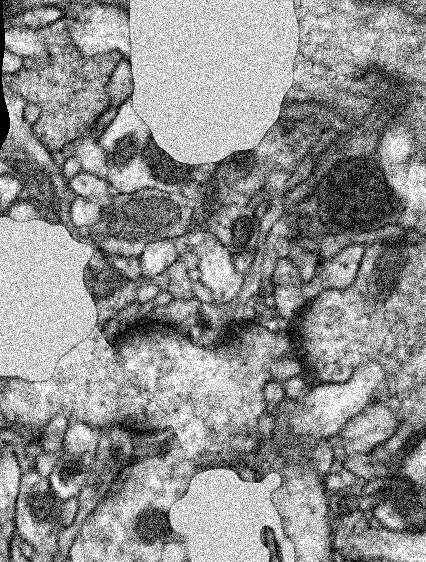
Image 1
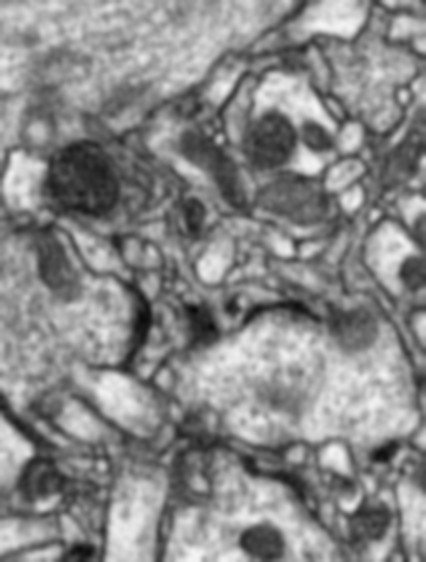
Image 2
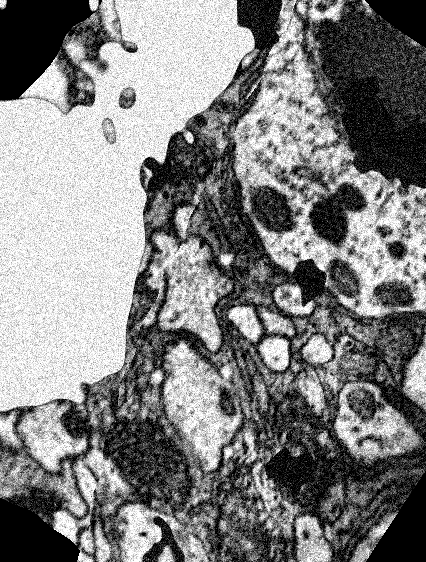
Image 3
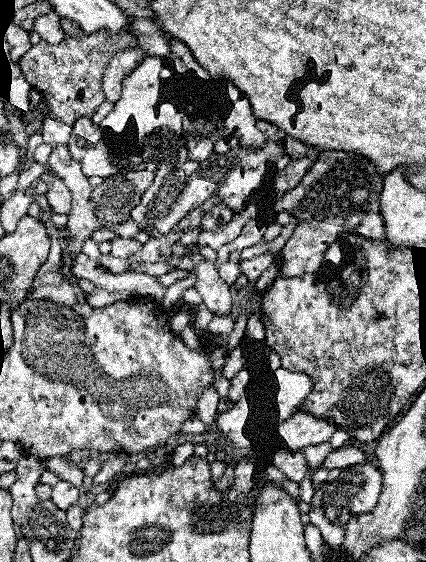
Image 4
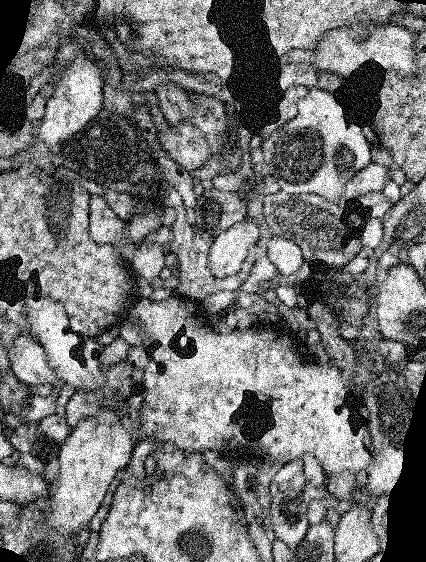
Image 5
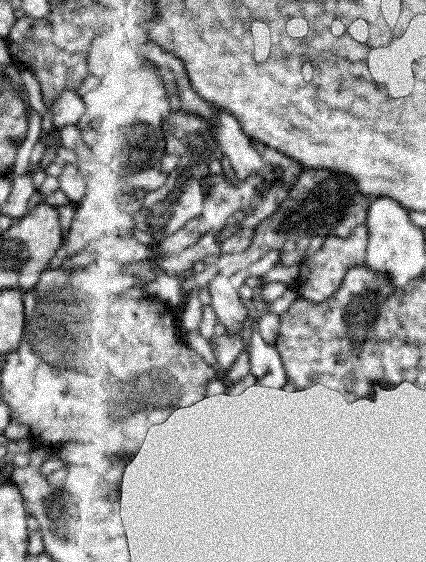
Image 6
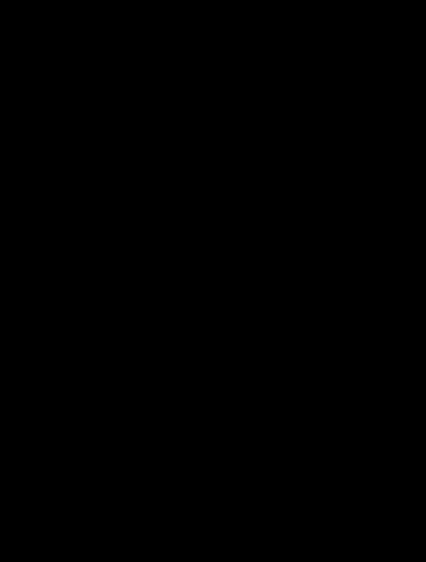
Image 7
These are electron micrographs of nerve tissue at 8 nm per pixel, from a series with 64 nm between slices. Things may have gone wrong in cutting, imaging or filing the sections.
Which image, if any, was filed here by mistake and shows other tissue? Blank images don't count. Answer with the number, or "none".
3

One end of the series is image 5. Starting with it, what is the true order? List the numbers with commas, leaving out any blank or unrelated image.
5, 1, 2, 4, 6

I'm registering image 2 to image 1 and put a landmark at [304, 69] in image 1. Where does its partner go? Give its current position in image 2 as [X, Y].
[131, 53]

